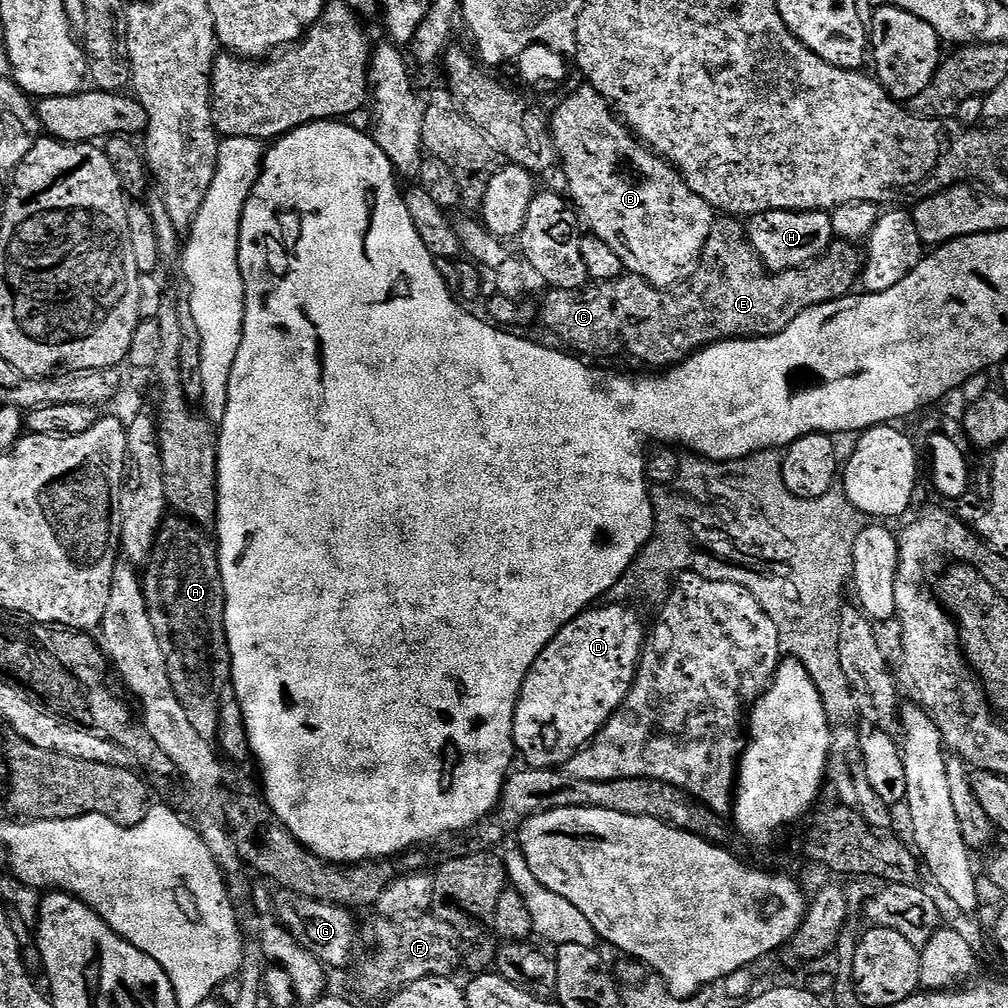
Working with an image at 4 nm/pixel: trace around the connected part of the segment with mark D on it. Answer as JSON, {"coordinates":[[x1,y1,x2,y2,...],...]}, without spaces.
{"coordinates":[[608,602,605,608,593,606,560,629,538,654,534,666,526,674,514,714,512,742,517,753,524,755,523,763,533,768,556,768,568,760,600,732,600,727,620,708,621,702,636,681,640,650,646,639,646,624,634,609,620,602]]}

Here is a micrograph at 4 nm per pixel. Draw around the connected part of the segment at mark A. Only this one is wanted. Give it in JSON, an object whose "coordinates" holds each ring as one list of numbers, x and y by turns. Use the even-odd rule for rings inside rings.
{"coordinates":[[172,514,165,519,160,526,160,533,156,536,156,543,152,545,152,556,149,558,146,567,142,572,142,583,144,585,144,597,146,598,146,610,150,618,150,626,154,626,154,634,158,638,158,646,162,646,162,654,166,658,166,666,170,674,170,682,178,702,189,715,189,720,198,734,208,741,215,741,218,722,220,721,220,699,223,698,226,689,232,679,232,655,228,649,228,639,226,638,226,626,224,625,224,587,222,586,222,574,220,573,220,553,218,545,211,535,208,536,201,525,179,515]]}

